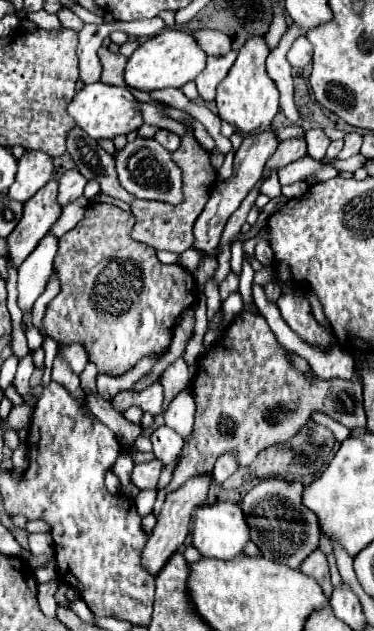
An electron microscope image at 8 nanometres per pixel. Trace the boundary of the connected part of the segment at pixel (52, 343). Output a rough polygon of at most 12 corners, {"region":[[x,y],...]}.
{"region":[[47,336],[42,348],[45,352],[43,387],[51,383],[53,361],[59,345]]}

